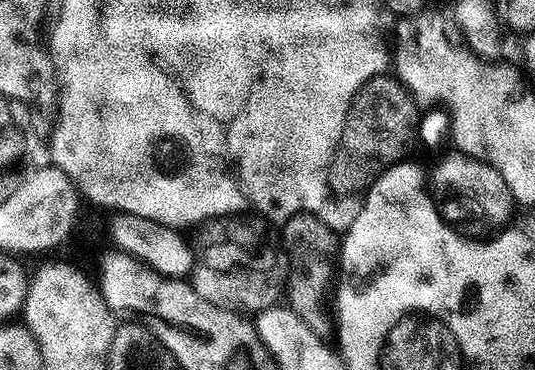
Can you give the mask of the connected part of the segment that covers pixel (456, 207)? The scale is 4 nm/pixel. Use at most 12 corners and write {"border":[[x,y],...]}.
{"border":[[457,150],[429,169],[443,217],[506,220],[516,208],[496,169]]}

